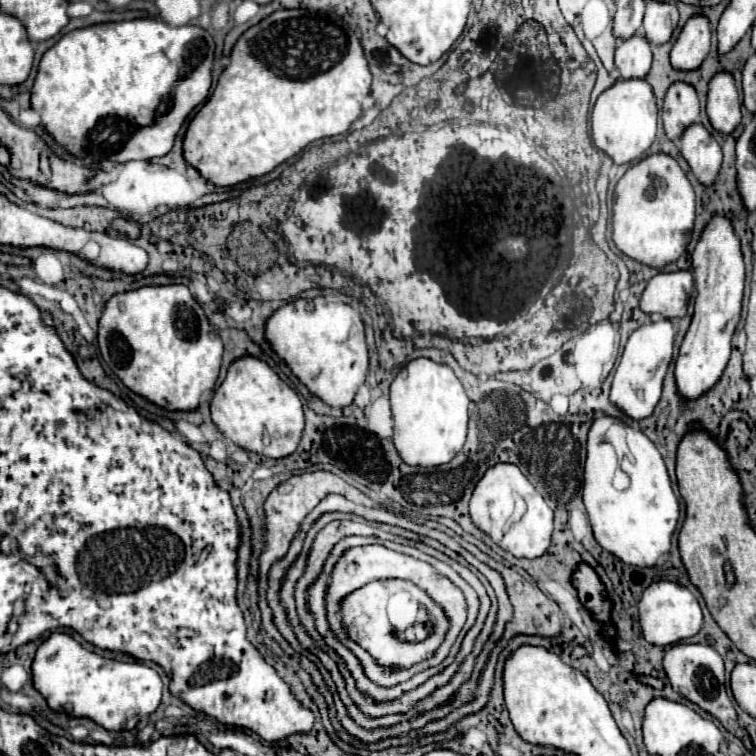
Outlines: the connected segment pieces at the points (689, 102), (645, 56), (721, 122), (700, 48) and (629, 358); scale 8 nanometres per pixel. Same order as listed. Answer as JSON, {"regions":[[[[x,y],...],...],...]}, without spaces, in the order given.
{"regions":[[[[673,82],[665,94],[661,118],[669,138],[681,136],[687,126],[699,122],[699,98],[695,88],[687,82]]],[[[637,32],[633,38],[621,40],[615,50],[615,66],[621,72],[621,78],[645,78],[651,68],[651,44]]],[[[721,70],[709,80],[707,92],[707,116],[715,130],[729,134],[741,122],[741,104],[733,74]]],[[[695,14],[687,20],[671,50],[671,64],[679,70],[695,70],[707,58],[709,46],[711,46],[709,20],[703,14]]],[[[663,318],[657,322],[647,322],[639,326],[627,340],[623,348],[621,362],[613,376],[611,386],[611,402],[621,408],[627,416],[635,420],[643,420],[653,414],[653,408],[657,406],[661,398],[663,378],[667,374],[667,368],[673,358],[673,342],[675,342],[675,326],[671,320]]]]}

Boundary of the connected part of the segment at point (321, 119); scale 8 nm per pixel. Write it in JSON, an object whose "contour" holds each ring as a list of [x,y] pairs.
{"contour":[[[277,10],[243,32],[235,42],[229,64],[221,72],[211,98],[187,126],[183,158],[199,176],[221,188],[265,176],[311,142],[345,134],[351,122],[363,114],[361,102],[367,98],[369,88],[369,64],[359,38],[351,28],[317,12],[309,14],[309,10]]]}

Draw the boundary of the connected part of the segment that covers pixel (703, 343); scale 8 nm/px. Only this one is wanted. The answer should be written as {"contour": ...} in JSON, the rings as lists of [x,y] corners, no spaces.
{"contour":[[[715,214],[703,228],[701,238],[691,254],[693,280],[695,280],[695,314],[689,332],[681,344],[681,352],[675,366],[677,388],[683,400],[695,400],[709,388],[713,388],[731,354],[731,336],[739,322],[745,266],[741,242],[727,216]]]}

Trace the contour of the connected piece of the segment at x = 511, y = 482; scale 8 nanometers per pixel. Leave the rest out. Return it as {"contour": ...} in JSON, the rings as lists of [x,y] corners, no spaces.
{"contour":[[[507,462],[491,466],[473,490],[469,502],[469,514],[473,524],[483,530],[497,546],[511,552],[517,558],[539,558],[547,552],[553,534],[553,510],[545,504],[543,496],[523,476],[523,472]]]}

